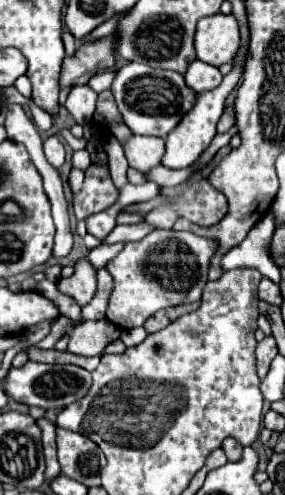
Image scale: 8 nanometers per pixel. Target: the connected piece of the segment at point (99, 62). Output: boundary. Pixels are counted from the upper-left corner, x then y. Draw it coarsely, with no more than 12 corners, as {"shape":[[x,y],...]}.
{"shape":[[114,39],[86,41],[66,57],[60,87],[86,85],[114,65]]}

